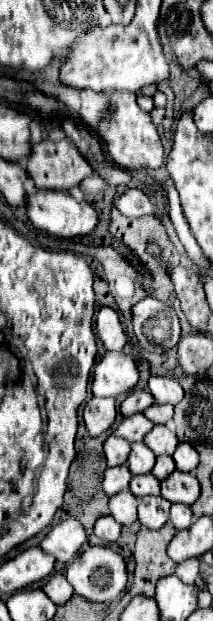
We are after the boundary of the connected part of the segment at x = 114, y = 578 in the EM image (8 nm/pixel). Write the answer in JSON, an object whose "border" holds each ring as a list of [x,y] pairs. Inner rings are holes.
{"border":[[[88,547],[66,567],[66,579],[74,587],[74,593],[82,595],[88,601],[114,601],[126,591],[128,585],[126,561],[110,547]]]}

